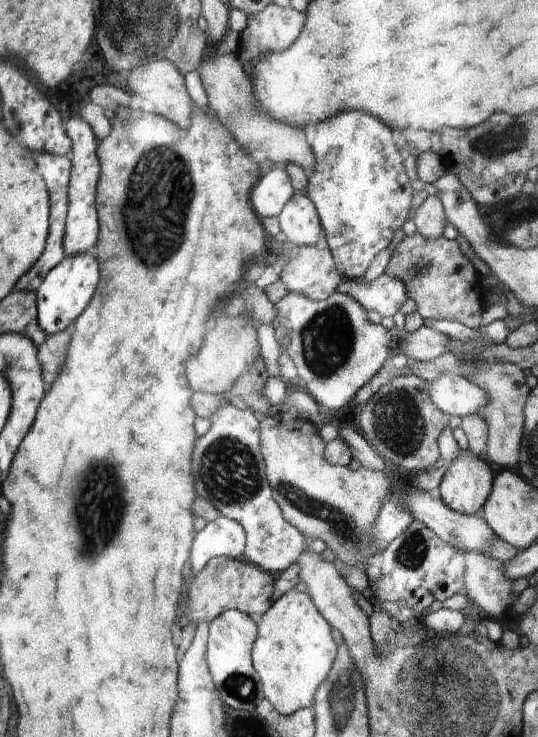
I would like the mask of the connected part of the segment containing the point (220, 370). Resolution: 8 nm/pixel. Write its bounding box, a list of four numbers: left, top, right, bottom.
[186,314,261,395]

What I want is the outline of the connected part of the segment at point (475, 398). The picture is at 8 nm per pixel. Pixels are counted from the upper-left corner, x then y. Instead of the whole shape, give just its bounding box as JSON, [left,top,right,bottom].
[428,374,488,419]

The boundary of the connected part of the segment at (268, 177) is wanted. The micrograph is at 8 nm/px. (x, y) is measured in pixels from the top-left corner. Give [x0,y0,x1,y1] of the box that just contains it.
[252,168,295,218]

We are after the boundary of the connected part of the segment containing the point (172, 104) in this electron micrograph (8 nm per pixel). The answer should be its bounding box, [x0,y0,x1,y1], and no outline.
[128,59,194,130]

